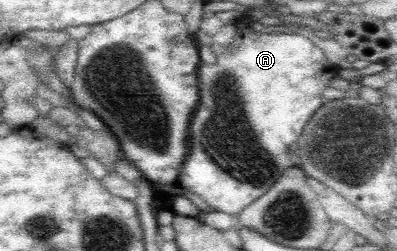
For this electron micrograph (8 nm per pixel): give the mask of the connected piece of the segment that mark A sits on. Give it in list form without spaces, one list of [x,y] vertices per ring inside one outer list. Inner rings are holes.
[[[240,17],[236,19],[233,24],[235,25],[235,37],[233,43],[227,46],[227,48],[237,48],[238,51],[234,54],[218,55],[216,56],[217,64],[205,65],[200,63],[198,71],[199,81],[199,107],[195,111],[195,115],[192,116],[191,125],[189,125],[190,137],[190,150],[187,151],[187,157],[183,161],[182,171],[179,173],[178,183],[182,188],[185,188],[193,193],[196,193],[209,205],[213,207],[213,211],[223,211],[223,213],[229,213],[229,215],[235,215],[238,217],[240,212],[253,203],[263,193],[271,190],[275,181],[281,177],[283,171],[291,165],[289,163],[289,145],[299,139],[305,123],[309,122],[311,115],[314,115],[315,111],[319,110],[319,107],[324,106],[326,100],[322,98],[322,92],[329,88],[330,81],[338,76],[339,68],[337,65],[333,65],[328,61],[328,58],[324,55],[324,52],[314,45],[307,37],[301,35],[295,35],[295,33],[275,33],[273,34],[259,34],[252,30],[253,21],[247,17]]]

